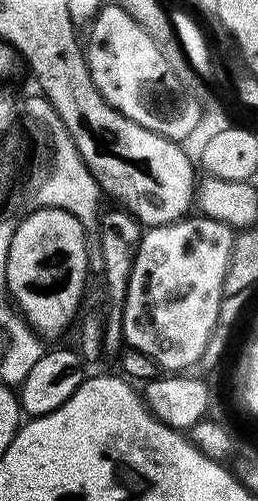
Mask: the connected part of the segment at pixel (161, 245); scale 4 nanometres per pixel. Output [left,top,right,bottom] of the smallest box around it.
[123,216,236,372]

